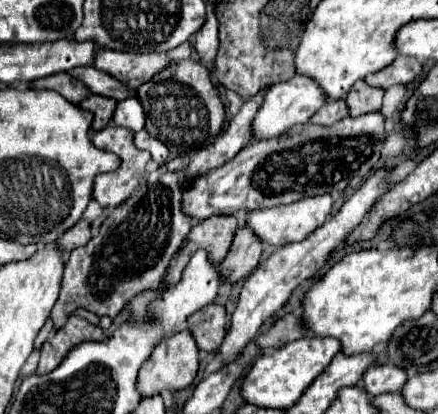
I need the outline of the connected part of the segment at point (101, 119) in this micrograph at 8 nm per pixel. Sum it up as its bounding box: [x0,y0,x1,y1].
[79,95,117,131]

